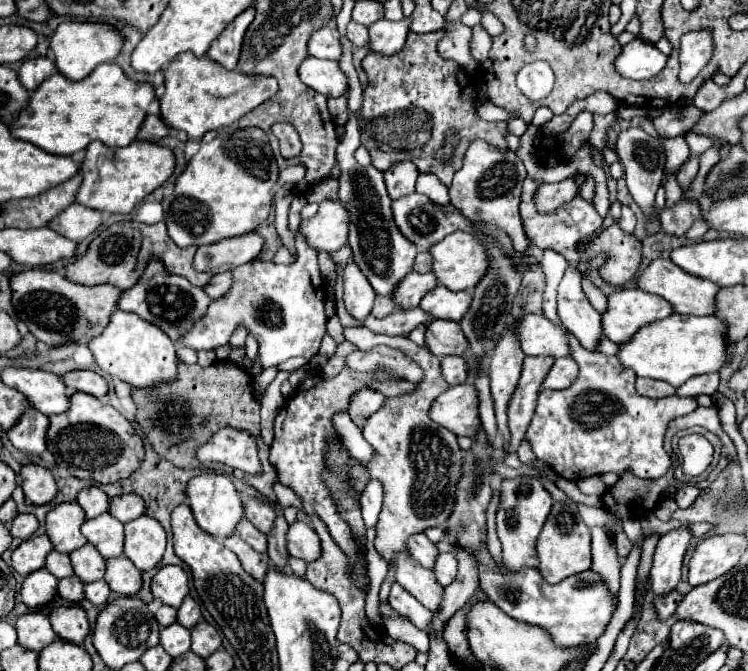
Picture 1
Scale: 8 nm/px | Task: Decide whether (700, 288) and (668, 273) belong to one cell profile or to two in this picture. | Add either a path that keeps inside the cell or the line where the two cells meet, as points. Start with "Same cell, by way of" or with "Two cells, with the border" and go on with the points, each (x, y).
Same cell, by way of (684, 281)

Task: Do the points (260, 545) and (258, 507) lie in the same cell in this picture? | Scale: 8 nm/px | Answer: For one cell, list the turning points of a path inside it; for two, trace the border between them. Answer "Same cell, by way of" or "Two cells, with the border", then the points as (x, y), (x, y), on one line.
Two cells, with the border (243, 516), (246, 516), (247, 520), (250, 520), (251, 524), (254, 525), (254, 527), (257, 527), (260, 531), (262, 531), (262, 533), (266, 534)

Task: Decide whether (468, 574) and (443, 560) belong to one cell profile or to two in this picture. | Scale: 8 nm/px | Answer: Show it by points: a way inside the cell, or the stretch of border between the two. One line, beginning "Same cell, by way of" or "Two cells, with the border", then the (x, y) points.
Two cells, with the border (443, 587), (447, 587), (448, 585), (450, 585), (450, 583), (454, 581), (456, 575), (458, 574), (458, 560), (456, 559), (454, 551)

